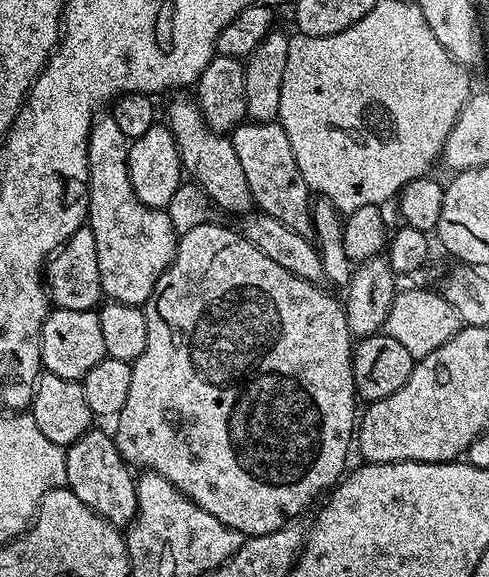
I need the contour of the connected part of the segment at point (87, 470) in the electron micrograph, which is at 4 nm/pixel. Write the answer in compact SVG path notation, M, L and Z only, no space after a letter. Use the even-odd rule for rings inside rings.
M91 429L83 433L76 442L65 448L66 486L88 509L107 519L114 527L129 528L138 512L138 485L135 472L129 463L120 457L109 430Z

